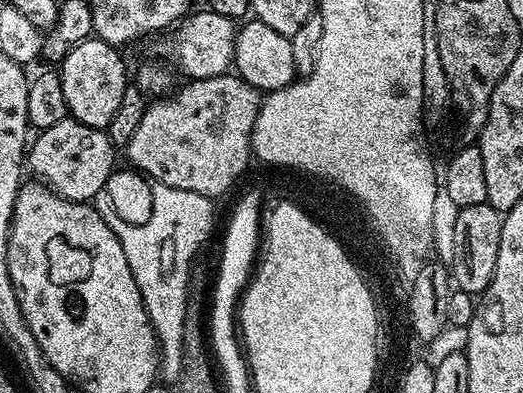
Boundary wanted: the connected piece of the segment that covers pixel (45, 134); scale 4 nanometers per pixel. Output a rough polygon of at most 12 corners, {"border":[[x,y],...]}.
{"border":[[70,115],[25,165],[66,201],[94,202],[117,168],[106,129]]}

